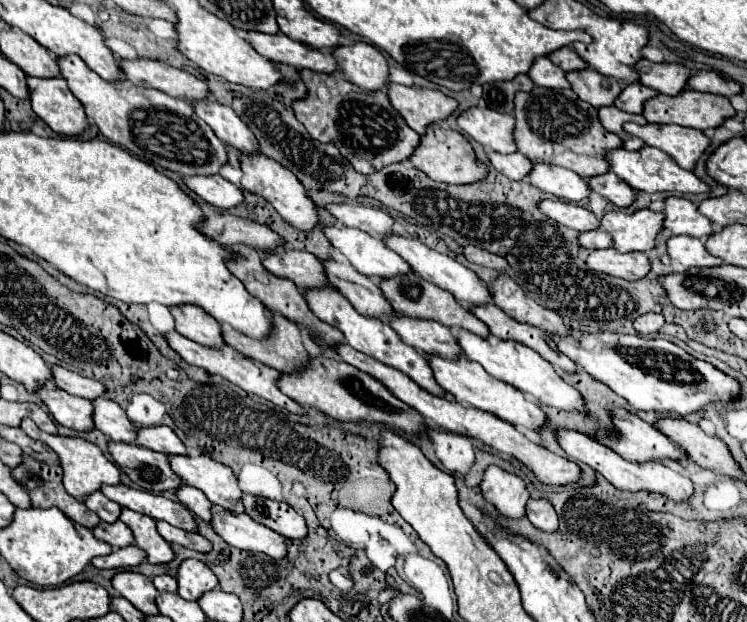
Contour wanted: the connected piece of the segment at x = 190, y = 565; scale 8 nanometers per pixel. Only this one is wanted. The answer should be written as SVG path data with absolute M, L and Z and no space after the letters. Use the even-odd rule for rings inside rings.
M183 560L177 570L177 594L185 600L197 600L203 592L217 588L217 576L199 560Z

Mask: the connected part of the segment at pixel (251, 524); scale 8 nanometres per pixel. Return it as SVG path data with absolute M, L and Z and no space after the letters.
M217 504L211 506L211 528L231 546L239 550L263 552L271 558L283 558L287 554L285 538L267 526L257 524L247 514L229 512Z

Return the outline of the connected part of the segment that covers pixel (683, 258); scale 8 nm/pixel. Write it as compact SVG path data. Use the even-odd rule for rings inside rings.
M671 236L667 240L667 254L673 262L681 264L683 270L693 268L693 266L719 266L723 264L719 258L711 256L705 246L703 240L693 238L693 236Z

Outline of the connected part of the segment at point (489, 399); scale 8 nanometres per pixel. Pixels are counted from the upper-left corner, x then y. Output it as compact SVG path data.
M429 356L429 364L433 368L435 380L441 384L441 388L445 388L451 396L455 396L457 402L471 404L479 410L491 412L501 420L505 420L505 422L509 422L517 428L531 430L531 432L537 432L539 428L549 424L549 418L539 408L539 404L527 400L521 390L517 390L517 388L493 378L491 374L487 374L481 364L477 364L473 360L467 360L465 356L459 358L459 360L445 360L445 358L439 358L439 356Z

